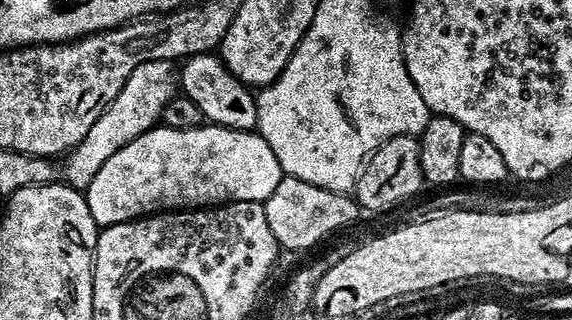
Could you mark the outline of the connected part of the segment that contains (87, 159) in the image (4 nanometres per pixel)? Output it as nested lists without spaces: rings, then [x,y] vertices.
[[[145,61],[135,71],[131,71],[131,79],[123,83],[123,91],[115,95],[115,99],[95,119],[91,131],[83,135],[83,143],[70,149],[65,161],[64,180],[74,189],[84,191],[95,179],[95,171],[119,151],[119,147],[127,147],[131,139],[143,135],[147,130],[154,128],[161,120],[163,107],[167,107],[169,100],[175,96],[175,69],[168,61]]]

